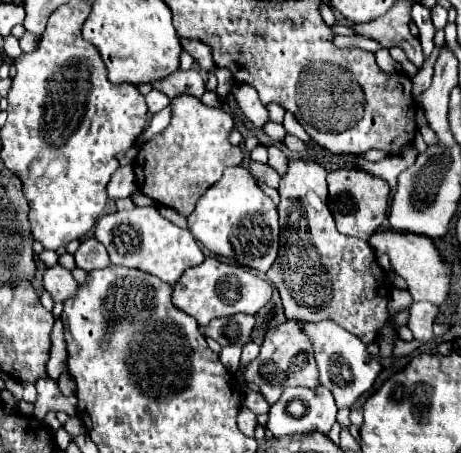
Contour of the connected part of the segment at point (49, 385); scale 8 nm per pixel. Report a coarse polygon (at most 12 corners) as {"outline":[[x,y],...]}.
{"outline":[[39,379],[33,417],[49,411],[75,415],[77,399],[63,397],[57,381]]}

